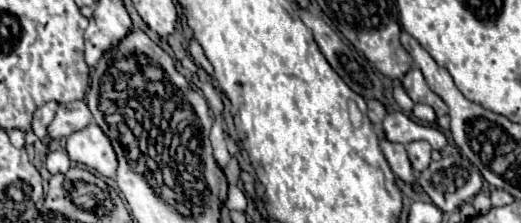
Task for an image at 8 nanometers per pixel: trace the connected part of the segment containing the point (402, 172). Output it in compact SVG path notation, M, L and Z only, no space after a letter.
M378 131L378 135L380 135L380 145L382 145L382 151L384 151L384 157L390 163L390 169L396 173L398 179L402 179L404 183L414 187L416 185L416 175L414 175L412 163L408 159L406 147L400 145L400 143L386 143L386 137L382 135L382 131Z

